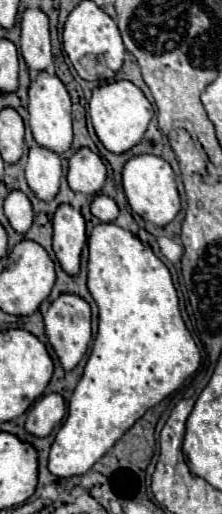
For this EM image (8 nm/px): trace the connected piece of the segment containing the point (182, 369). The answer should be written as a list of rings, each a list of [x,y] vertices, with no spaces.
[[[112,222],[92,228],[88,236],[88,290],[98,304],[100,322],[84,374],[70,398],[68,418],[58,430],[50,450],[48,468],[60,478],[88,472],[148,408],[181,388],[196,373],[202,361],[198,346],[180,316],[178,296],[166,264],[130,230]]]

